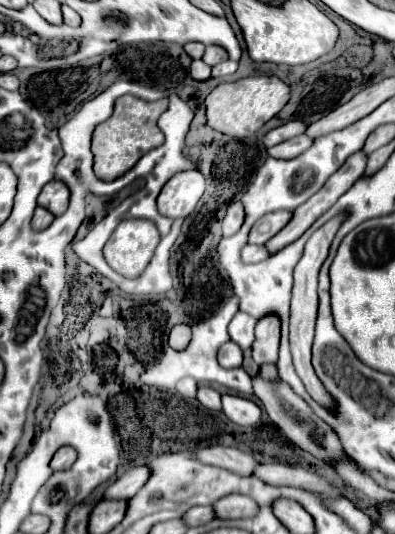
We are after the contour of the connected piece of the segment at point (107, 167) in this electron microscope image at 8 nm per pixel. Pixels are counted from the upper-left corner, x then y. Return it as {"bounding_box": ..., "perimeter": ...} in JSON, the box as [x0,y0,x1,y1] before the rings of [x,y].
{"bounding_box":[91,95,167,181],"perimeter":[[[133,95],[119,97],[113,115],[95,127],[91,137],[91,151],[95,155],[95,165],[93,165],[95,175],[103,181],[113,181],[121,177],[125,171],[129,171],[137,163],[137,159],[145,155],[145,151],[159,147],[165,141],[165,137],[157,127],[157,119],[165,109],[167,109],[167,99],[143,101]]]}

